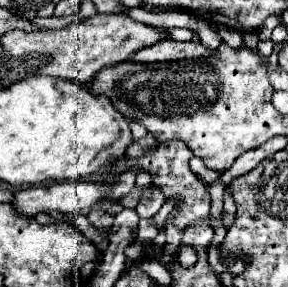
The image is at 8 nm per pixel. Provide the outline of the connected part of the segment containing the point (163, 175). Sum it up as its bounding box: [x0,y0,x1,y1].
[110,139,210,271]

